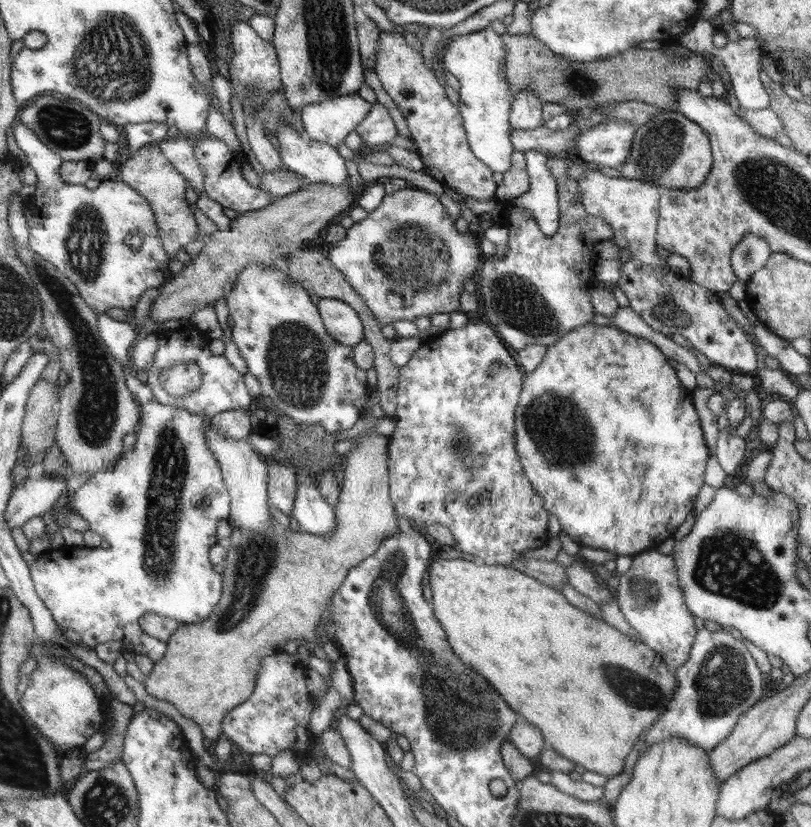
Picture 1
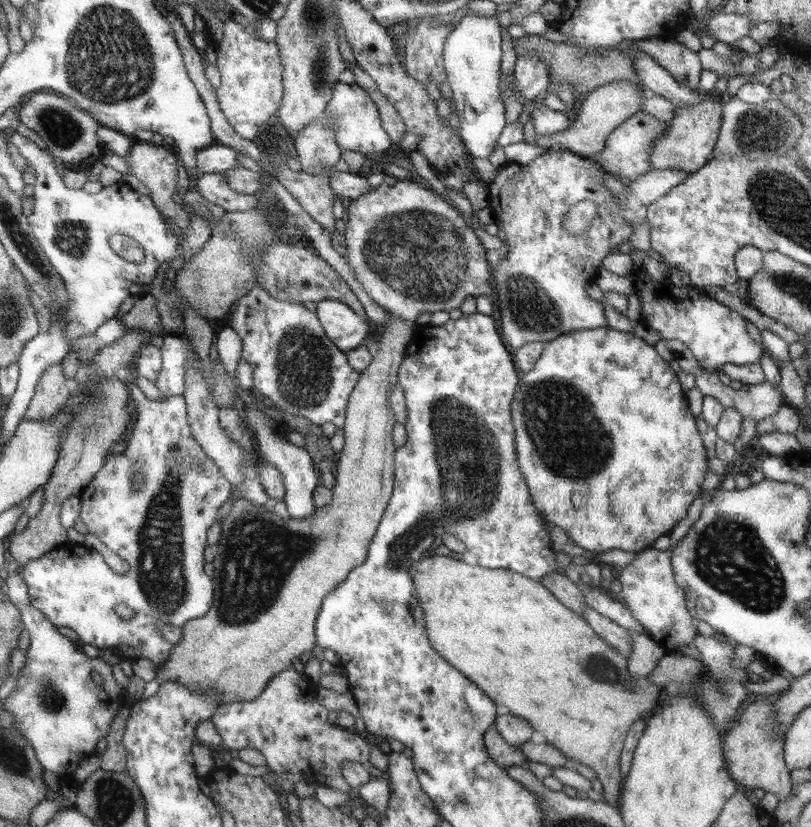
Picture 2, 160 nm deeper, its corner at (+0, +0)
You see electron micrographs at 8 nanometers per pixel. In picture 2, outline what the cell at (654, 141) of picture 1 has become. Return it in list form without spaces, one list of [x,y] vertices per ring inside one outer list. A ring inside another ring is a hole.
[[[704,93],[704,98],[699,103],[678,107],[675,115],[668,122],[668,129],[660,138],[657,138],[651,146],[650,166],[654,170],[674,170],[674,172],[686,172],[690,177],[698,172],[702,166],[711,159],[718,133],[720,130],[723,103],[716,93]]]

